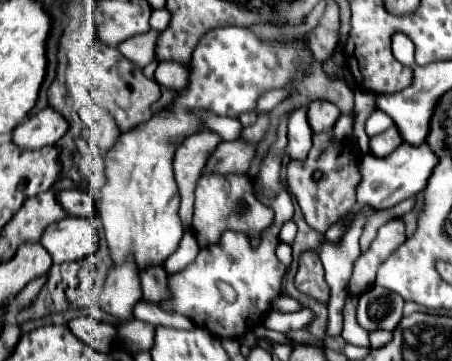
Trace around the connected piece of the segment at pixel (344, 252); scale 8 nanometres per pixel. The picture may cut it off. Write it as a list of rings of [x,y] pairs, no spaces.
[[[358,215],[340,243],[324,243],[320,249],[320,261],[326,271],[326,283],[330,288],[328,301],[328,335],[340,335],[342,331],[342,309],[348,297],[348,279],[354,261],[360,255],[358,239],[364,227],[364,215]]]

